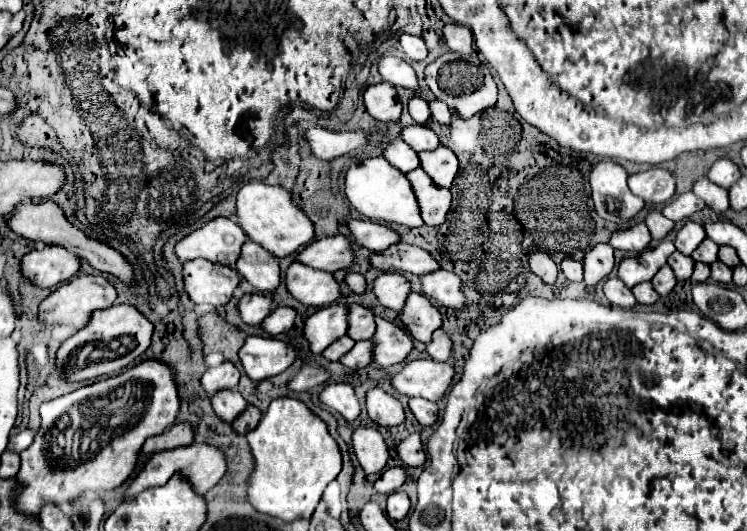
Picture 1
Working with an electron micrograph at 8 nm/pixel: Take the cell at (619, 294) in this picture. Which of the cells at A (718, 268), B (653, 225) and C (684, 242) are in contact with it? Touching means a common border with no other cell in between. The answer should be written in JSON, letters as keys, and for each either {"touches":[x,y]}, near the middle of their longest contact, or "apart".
{"A":"apart","B":"apart","C":"apart"}

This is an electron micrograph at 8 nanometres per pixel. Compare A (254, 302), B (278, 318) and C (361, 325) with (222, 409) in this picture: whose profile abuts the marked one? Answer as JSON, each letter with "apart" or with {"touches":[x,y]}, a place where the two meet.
{"A":"apart","B":"apart","C":"apart"}

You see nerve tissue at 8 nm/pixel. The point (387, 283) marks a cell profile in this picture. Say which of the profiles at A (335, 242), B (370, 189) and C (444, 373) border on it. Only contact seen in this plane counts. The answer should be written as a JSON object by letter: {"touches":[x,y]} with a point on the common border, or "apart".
{"A":"apart","B":"apart","C":"apart"}

